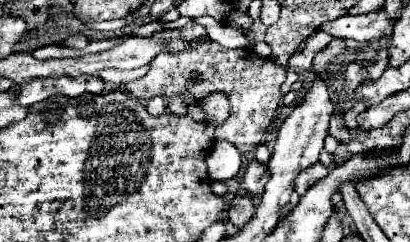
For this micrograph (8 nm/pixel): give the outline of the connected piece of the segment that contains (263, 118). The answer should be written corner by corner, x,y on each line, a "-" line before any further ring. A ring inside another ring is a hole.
202,35
198,43
180,53
158,53
148,73
142,79
130,81
124,89
138,99
152,99
156,95
192,95
196,101
208,97
208,93
224,93
230,101
230,117
216,127
216,139
232,143
240,153
254,151
262,143
268,125
274,121
276,109
282,105
280,87
286,81
284,67
270,59
258,57
252,49
224,49

